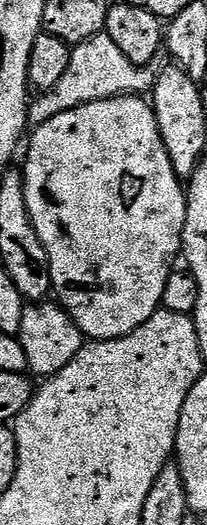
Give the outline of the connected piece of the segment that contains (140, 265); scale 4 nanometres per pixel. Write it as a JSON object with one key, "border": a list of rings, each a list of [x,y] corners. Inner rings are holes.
{"border":[[[124,94],[112,99],[96,100],[52,117],[45,124],[37,126],[31,135],[26,143],[28,156],[24,159],[24,167],[22,166],[26,209],[30,209],[30,221],[34,221],[34,229],[38,229],[38,237],[42,237],[42,245],[46,245],[46,253],[50,257],[50,277],[55,298],[89,340],[117,339],[134,333],[134,329],[142,326],[155,311],[161,310],[166,281],[182,255],[188,208],[185,184],[174,173],[174,165],[170,165],[170,153],[166,153],[166,145],[162,141],[162,133],[158,129],[151,102],[139,94]]]}

